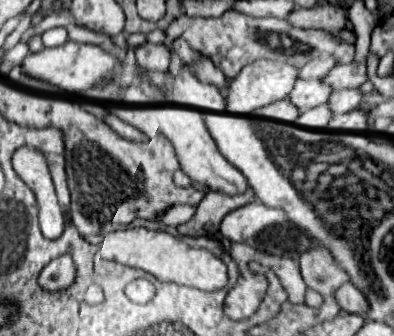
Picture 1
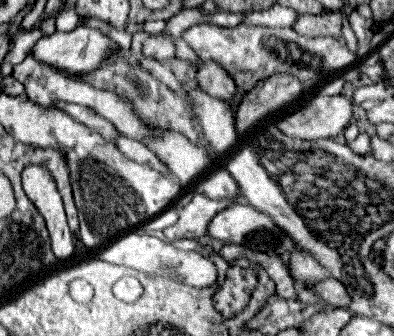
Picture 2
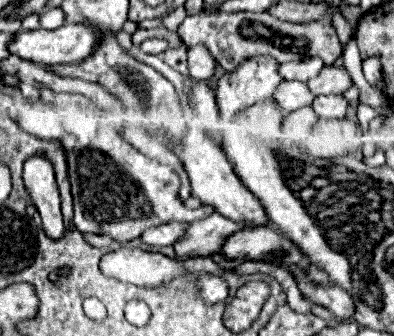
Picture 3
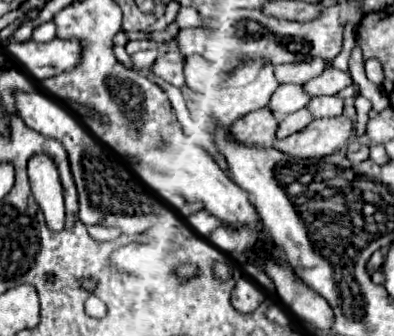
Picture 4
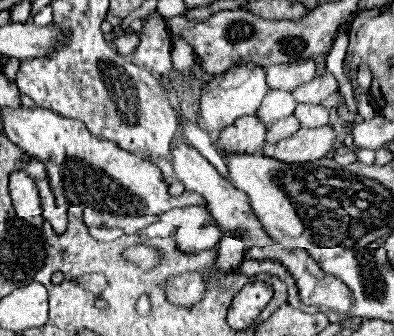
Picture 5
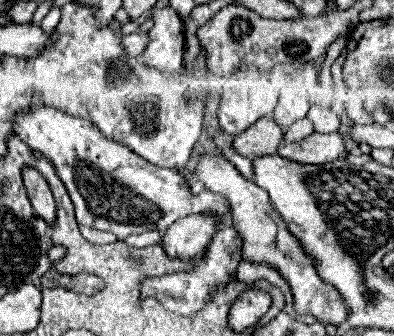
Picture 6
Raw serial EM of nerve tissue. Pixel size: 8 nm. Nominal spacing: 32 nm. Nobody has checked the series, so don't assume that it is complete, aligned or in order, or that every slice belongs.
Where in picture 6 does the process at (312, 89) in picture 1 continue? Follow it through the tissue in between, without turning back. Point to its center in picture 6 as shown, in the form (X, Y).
(291, 108)

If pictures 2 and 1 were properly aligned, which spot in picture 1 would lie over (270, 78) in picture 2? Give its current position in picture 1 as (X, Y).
(256, 65)

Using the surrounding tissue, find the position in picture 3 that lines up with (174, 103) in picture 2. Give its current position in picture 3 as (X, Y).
(165, 88)

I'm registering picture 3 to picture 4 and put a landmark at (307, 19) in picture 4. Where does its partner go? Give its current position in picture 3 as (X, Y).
(303, 20)

